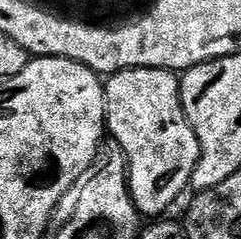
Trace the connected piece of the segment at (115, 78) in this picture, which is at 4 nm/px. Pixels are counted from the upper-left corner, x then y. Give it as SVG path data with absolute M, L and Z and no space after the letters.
M135 68L108 75L105 82L105 121L111 138L125 153L129 196L138 215L161 216L190 185L201 145L181 103L181 84L171 70Z

